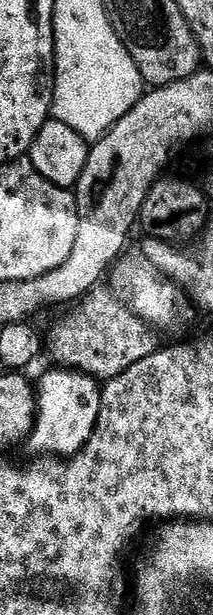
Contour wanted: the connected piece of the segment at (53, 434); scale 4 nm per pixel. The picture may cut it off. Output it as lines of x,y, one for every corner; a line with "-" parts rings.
69,369
53,370
36,383
38,415
34,419
34,432
29,437
28,447
31,447
38,457
69,457
78,454
82,446
92,437
102,408
102,387
99,380
91,375
81,375
78,371

